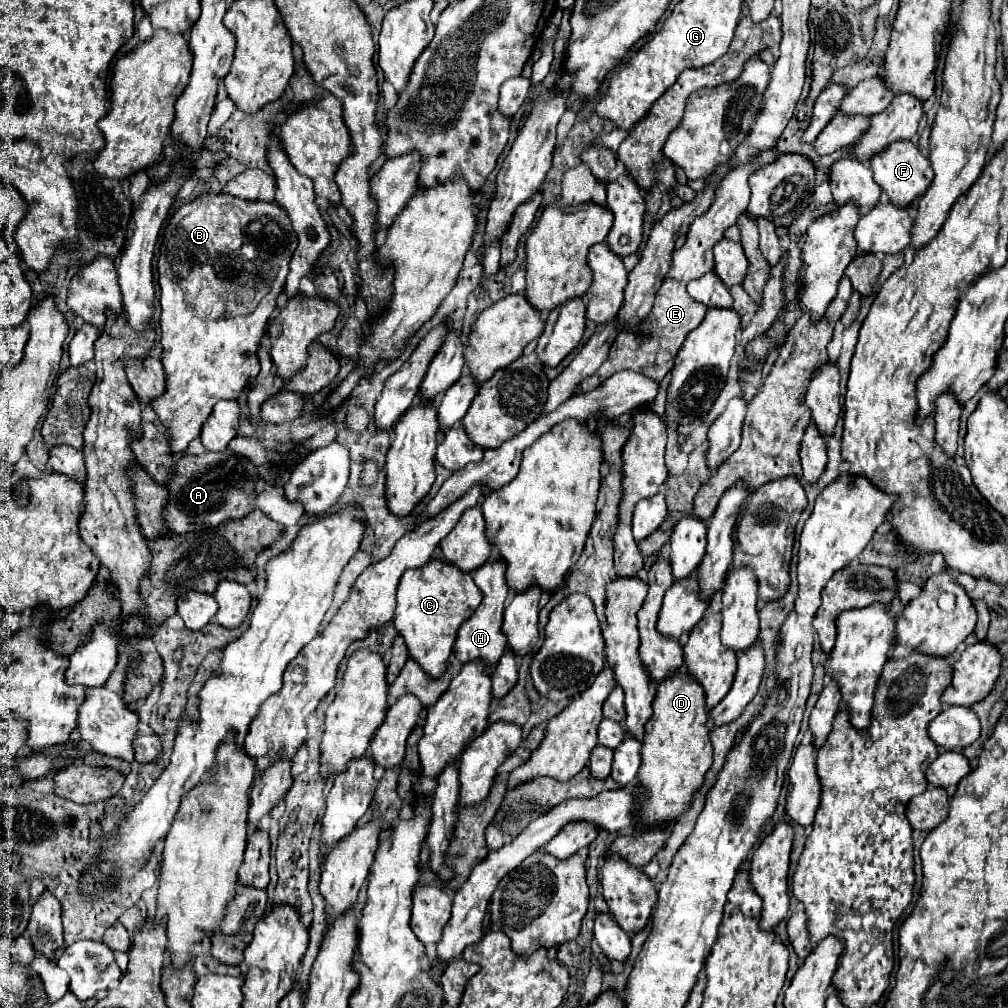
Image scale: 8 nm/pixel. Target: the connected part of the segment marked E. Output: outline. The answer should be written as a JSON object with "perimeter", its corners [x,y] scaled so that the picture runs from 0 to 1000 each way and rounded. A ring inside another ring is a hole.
{"perimeter":[[[770,146],[760,148],[760,150],[752,150],[740,162],[736,162],[734,166],[720,172],[720,176],[714,180],[714,184],[708,189],[708,201],[704,203],[704,207],[698,213],[690,215],[688,221],[685,223],[685,227],[681,231],[683,237],[681,237],[679,245],[669,247],[665,269],[659,275],[659,281],[657,281],[655,289],[651,291],[651,301],[649,301],[645,313],[641,314],[641,318],[633,320],[625,328],[617,328],[609,336],[609,340],[605,344],[605,350],[603,350],[603,356],[597,360],[597,364],[591,368],[591,372],[583,374],[579,378],[579,382],[575,382],[577,388],[587,388],[595,380],[599,380],[605,372],[609,372],[613,368],[621,368],[621,366],[643,372],[647,376],[659,376],[661,374],[661,370],[669,364],[669,356],[671,356],[679,336],[683,334],[683,330],[687,326],[690,326],[696,320],[696,316],[698,316],[698,313],[702,309],[700,303],[692,301],[690,297],[687,297],[683,293],[681,283],[687,277],[694,277],[698,271],[708,267],[708,253],[706,253],[708,241],[718,237],[720,227],[730,223],[734,213],[738,213],[740,207],[742,207],[742,197],[744,197],[742,178],[744,178],[744,174],[750,172],[752,168],[760,166],[762,162],[768,162],[772,156],[774,156],[774,152],[772,152]]]}

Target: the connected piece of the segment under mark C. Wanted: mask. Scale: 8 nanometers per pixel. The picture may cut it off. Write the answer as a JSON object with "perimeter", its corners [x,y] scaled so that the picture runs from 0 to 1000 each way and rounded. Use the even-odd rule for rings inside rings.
{"perimeter":[[[427,555],[417,564],[405,564],[397,572],[391,622],[401,632],[407,652],[411,652],[425,670],[437,672],[442,666],[442,656],[448,650],[456,620],[476,598],[478,586],[472,582],[466,568],[440,555]]]}

